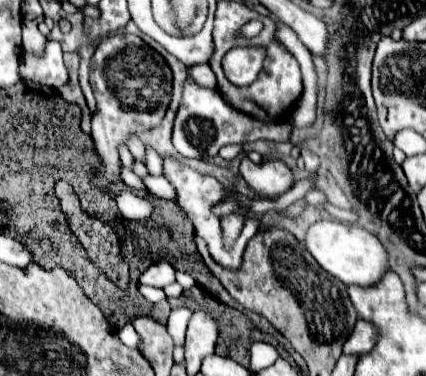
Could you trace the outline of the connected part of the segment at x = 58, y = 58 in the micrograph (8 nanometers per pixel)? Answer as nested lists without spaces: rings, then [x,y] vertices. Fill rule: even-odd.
[[[47,41],[47,45],[45,45],[45,49],[43,49],[41,55],[23,53],[19,57],[19,75],[25,82],[31,81],[39,83],[39,85],[55,87],[55,89],[67,85],[69,71],[67,71],[67,67],[63,63],[61,45],[57,41]],[[47,51],[51,51],[51,55]],[[26,55],[31,55],[31,74],[30,62],[29,67],[26,68]]]

